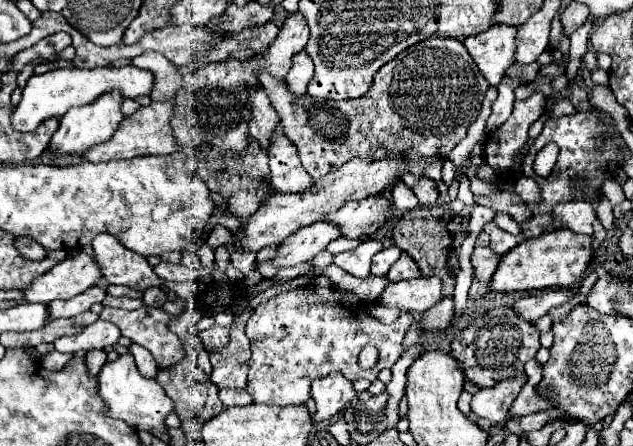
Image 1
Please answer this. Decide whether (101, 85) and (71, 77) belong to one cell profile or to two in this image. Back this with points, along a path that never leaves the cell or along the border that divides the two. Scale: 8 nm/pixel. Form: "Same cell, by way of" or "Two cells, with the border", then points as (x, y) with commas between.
Same cell, by way of (86, 85)

